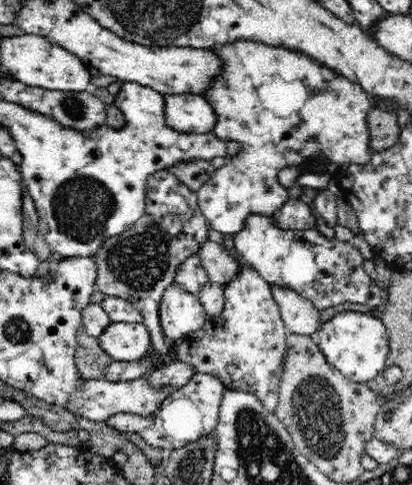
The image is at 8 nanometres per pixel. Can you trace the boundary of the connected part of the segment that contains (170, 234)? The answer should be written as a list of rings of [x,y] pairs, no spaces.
[[[167,170],[154,173],[147,182],[145,197],[145,212],[135,224],[118,235],[107,237],[101,249],[93,256],[96,262],[97,289],[107,296],[120,297],[129,301],[136,309],[140,310],[143,324],[147,326],[151,335],[151,345],[156,353],[166,355],[170,347],[174,347],[174,341],[163,335],[159,320],[159,305],[164,290],[175,281],[175,275],[179,265],[188,257],[193,257],[199,252],[200,246],[208,240],[207,219],[199,208],[197,193],[190,190],[184,182],[179,182],[176,175]]]

